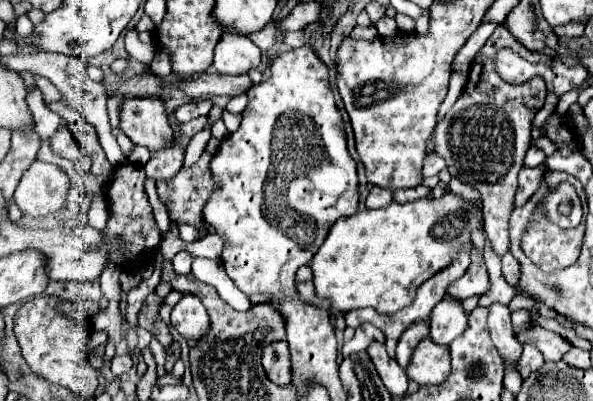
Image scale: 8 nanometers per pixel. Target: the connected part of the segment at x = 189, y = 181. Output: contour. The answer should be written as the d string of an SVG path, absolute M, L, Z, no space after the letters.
M204 151L202 157L190 167L180 169L176 177L170 181L158 183L158 197L166 205L166 211L174 223L187 223L200 230L200 238L207 235L203 228L204 203L208 199L208 185L212 185L210 179L210 153Z

